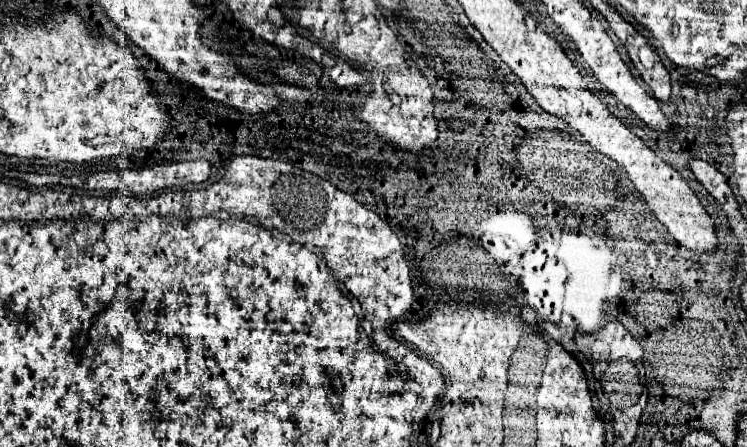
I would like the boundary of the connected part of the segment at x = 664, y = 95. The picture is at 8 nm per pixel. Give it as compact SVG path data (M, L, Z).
M654 57L654 63L652 63L650 69L638 67L638 73L652 87L656 99L660 99L660 101L670 99L670 75L668 75L666 67L660 63L658 57Z

